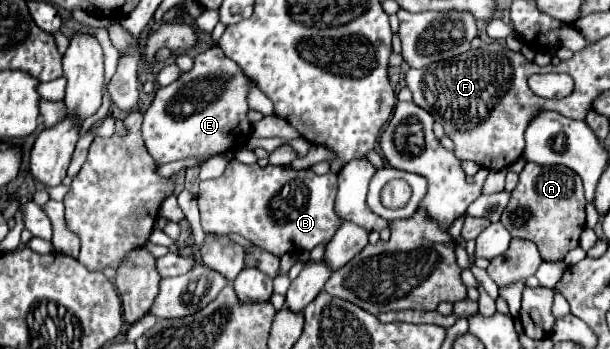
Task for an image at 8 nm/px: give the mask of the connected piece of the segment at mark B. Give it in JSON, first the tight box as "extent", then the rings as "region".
{"extent":[197,160,339,254],"region":[[[233,160],[225,174],[215,178],[215,180],[205,180],[199,186],[197,202],[199,202],[199,212],[201,212],[201,222],[203,230],[219,232],[219,234],[229,234],[235,232],[247,240],[251,240],[255,246],[275,254],[297,254],[303,250],[313,250],[321,242],[329,242],[331,236],[339,230],[339,216],[335,214],[333,202],[337,194],[337,174],[329,172],[325,176],[317,176],[311,170],[293,170],[289,166],[265,166],[261,168],[259,164],[241,164]]]}

